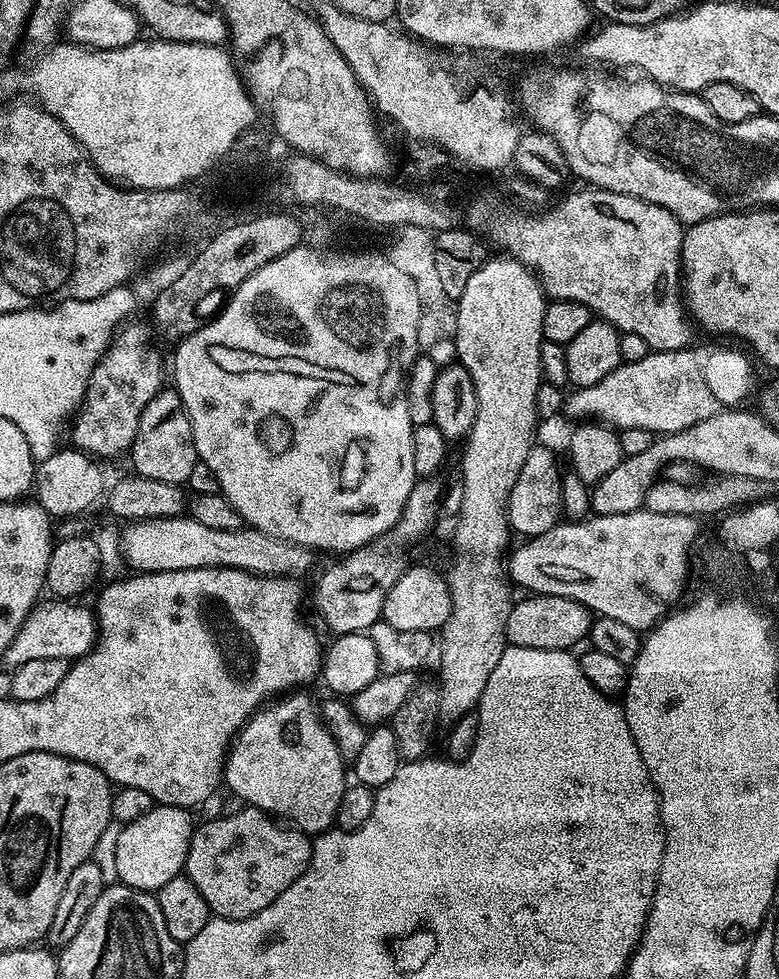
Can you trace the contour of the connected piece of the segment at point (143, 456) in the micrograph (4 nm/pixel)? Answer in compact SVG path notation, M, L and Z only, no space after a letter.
M162 390L150 400L146 410L142 412L138 434L130 449L130 457L135 475L146 479L157 479L158 482L187 485L190 470L198 462L194 434L190 426L190 418L184 409L182 398L175 390Z

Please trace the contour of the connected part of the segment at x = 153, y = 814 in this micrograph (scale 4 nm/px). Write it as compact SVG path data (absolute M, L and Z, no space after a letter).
M162 804L151 807L136 820L125 823L116 850L119 883L152 894L157 888L166 886L170 878L181 875L194 831L194 823L188 816L191 815L183 808Z

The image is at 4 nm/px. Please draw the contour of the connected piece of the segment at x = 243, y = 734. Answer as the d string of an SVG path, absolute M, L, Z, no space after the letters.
M304 690L281 695L279 699L281 700L277 704L265 703L241 725L222 763L223 783L226 788L228 784L229 790L240 799L240 802L259 808L260 811L273 817L283 818L301 832L319 834L329 831L336 823L338 802L342 802L342 794L346 787L346 779L344 780L346 761L340 755L336 740L324 722L321 709L304 693Z

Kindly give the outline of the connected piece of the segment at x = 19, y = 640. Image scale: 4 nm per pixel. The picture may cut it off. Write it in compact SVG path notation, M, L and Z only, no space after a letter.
M49 600L37 603L32 613L14 638L11 651L16 652L16 664L24 664L34 658L62 658L75 662L87 656L98 643L98 617L91 607L83 608L80 602Z

